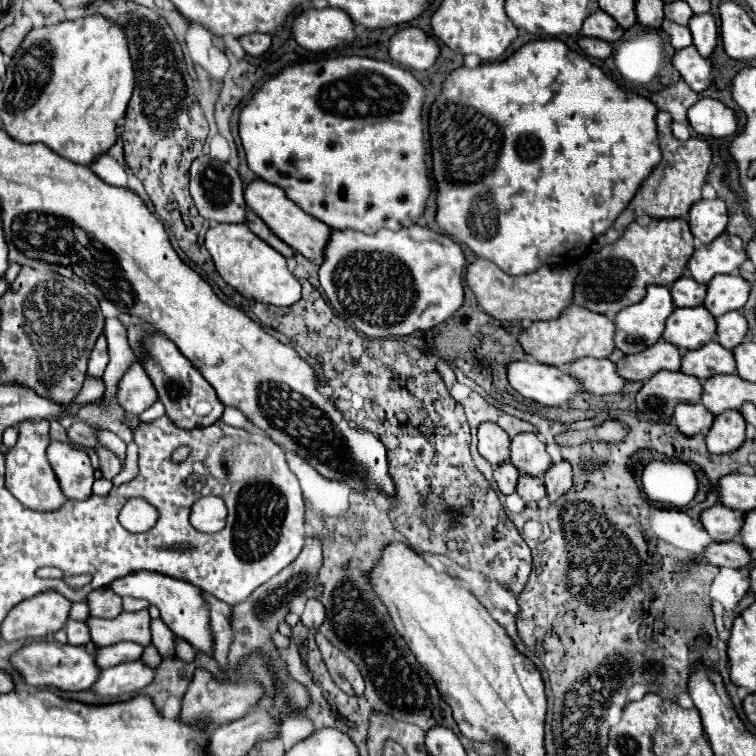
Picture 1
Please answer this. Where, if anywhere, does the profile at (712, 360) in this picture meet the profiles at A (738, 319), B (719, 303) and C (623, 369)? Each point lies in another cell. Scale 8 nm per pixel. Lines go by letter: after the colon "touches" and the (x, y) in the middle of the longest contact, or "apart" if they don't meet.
A: touches (722, 346)
B: apart
C: touches (680, 361)

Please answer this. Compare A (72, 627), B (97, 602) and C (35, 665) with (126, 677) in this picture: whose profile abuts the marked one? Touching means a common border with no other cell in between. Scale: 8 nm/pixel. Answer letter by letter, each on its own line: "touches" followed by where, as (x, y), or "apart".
A: apart
B: apart
C: touches (97, 679)

